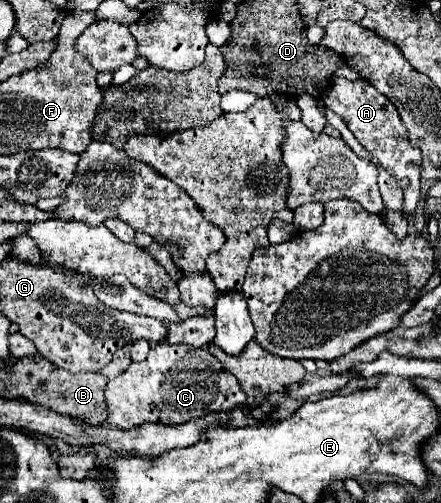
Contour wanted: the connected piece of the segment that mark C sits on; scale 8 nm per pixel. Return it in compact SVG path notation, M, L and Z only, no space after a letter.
M162 342L150 348L144 362L132 362L126 372L108 380L104 400L108 404L108 424L120 430L130 430L146 422L175 426L210 412L230 412L246 404L246 394L242 392L238 380L222 368L222 364L208 352L208 348L194 350L194 346L168 346Z

